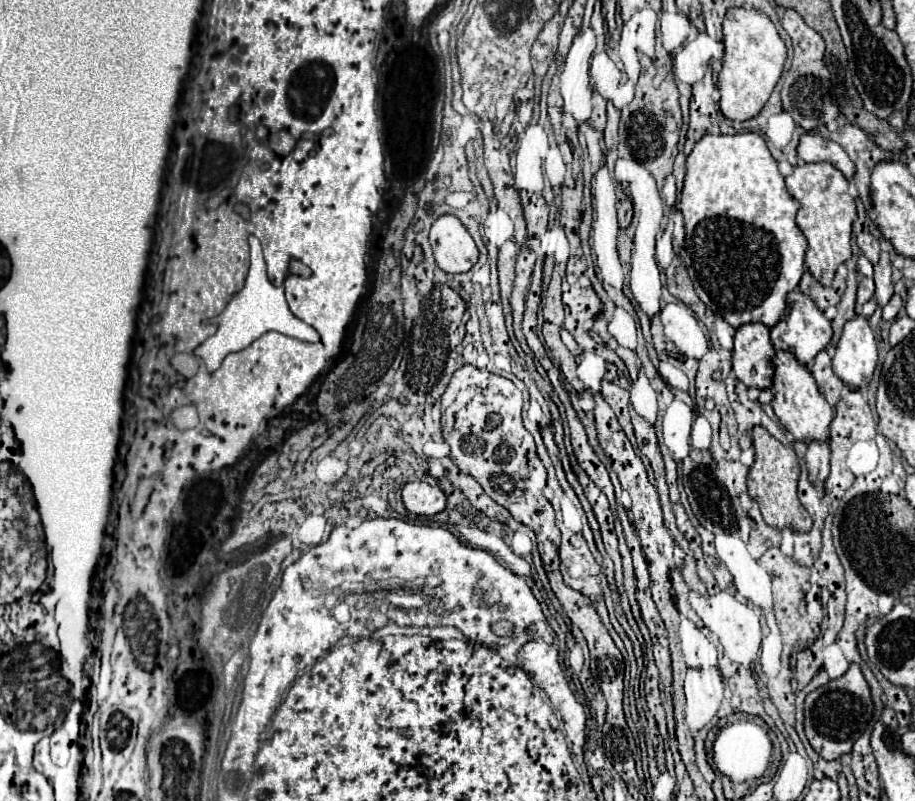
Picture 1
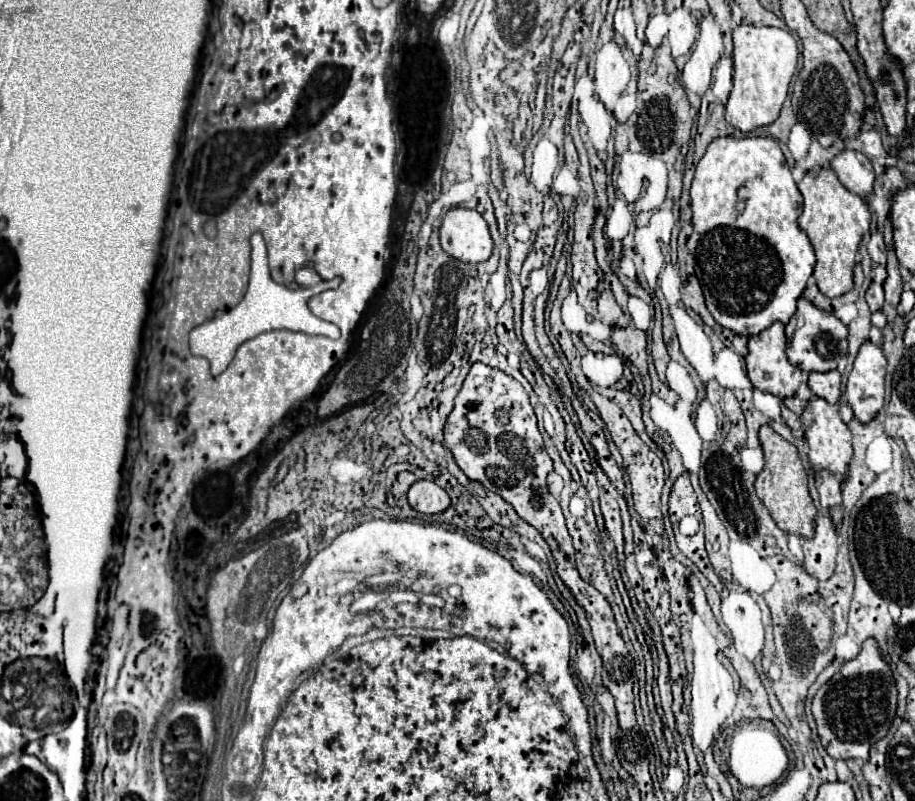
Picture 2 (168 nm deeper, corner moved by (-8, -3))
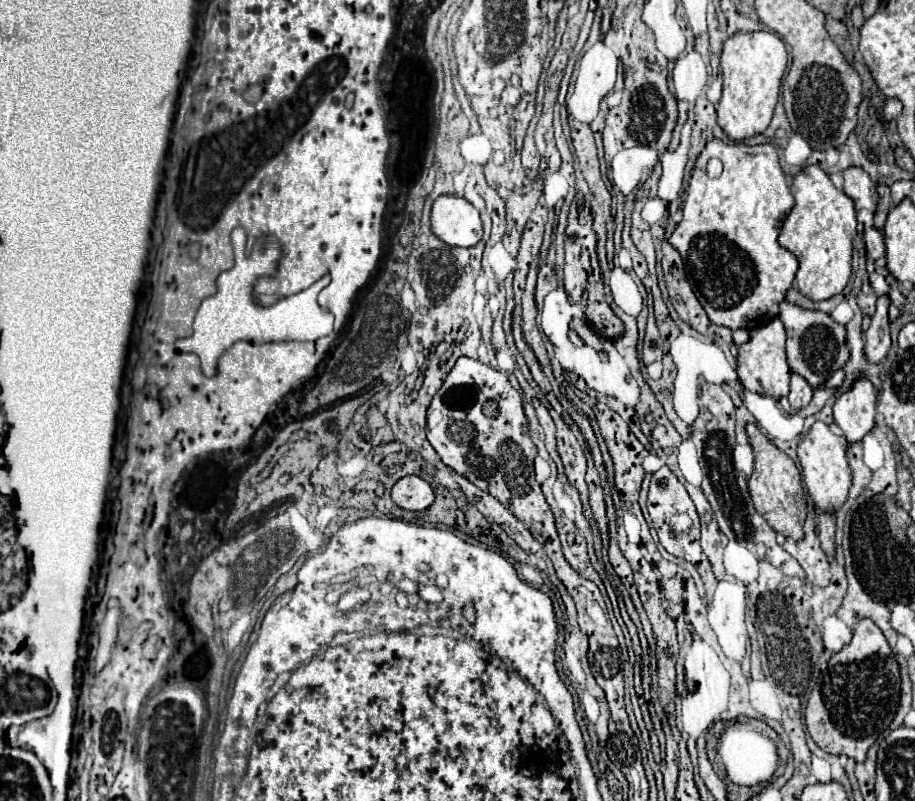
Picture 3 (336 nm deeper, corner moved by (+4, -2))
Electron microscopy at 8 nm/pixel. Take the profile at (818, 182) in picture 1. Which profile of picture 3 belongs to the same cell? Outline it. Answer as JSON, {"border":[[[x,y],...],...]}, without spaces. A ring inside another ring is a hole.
{"border":[[[805,166],[791,184],[795,206],[783,222],[779,244],[793,252],[799,260],[797,288],[811,300],[827,300],[841,294],[851,276],[853,238],[857,234],[853,200],[833,186],[819,166]]]}

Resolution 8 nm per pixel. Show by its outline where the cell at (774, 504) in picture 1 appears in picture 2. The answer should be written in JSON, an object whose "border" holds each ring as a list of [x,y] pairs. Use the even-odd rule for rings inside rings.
{"border":[[[763,425],[759,429],[759,441],[765,453],[765,467],[757,475],[755,481],[755,491],[757,497],[763,501],[763,505],[769,509],[771,517],[779,525],[779,529],[799,535],[799,537],[813,537],[813,525],[815,525],[815,515],[817,509],[813,505],[813,499],[807,489],[807,473],[801,465],[801,459],[797,455],[795,445],[785,441],[781,435],[777,435],[769,425]]]}

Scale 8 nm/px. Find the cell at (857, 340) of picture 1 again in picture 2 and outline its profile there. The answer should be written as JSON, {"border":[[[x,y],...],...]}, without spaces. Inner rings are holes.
{"border":[[[871,341],[863,343],[855,365],[849,373],[845,387],[847,403],[855,413],[855,419],[869,423],[883,407],[883,381],[885,381],[887,359],[881,347]]]}

